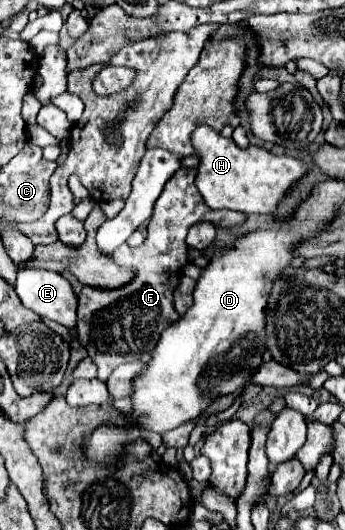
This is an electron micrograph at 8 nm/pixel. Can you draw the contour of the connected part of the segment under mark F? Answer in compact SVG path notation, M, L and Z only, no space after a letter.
M196 168L179 169L165 184L163 193L155 203L145 243L135 249L123 243L111 255L111 259L121 267L131 267L135 271L133 279L117 289L83 287L83 291L79 293L77 327L75 327L77 339L87 349L89 357L95 361L99 381L107 381L117 365L137 361L145 353L151 353L163 329L167 329L173 321L179 319L179 315L173 309L171 295L181 279L181 267L189 263L187 243L185 243L187 229L199 221L209 221L221 227L231 227L245 221L243 213L225 211L225 209L215 211L207 207L195 186L196 174Z

